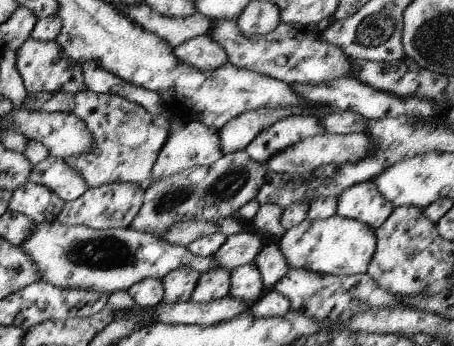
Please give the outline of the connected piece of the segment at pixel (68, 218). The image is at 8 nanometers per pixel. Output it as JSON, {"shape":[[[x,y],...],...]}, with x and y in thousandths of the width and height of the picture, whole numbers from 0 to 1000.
{"shape":[[[244,529],[216,540],[189,543],[176,569],[139,584],[137,604],[121,630],[143,653],[185,650],[211,665],[260,662],[284,656],[286,636],[313,592],[315,540],[289,529]]]}

